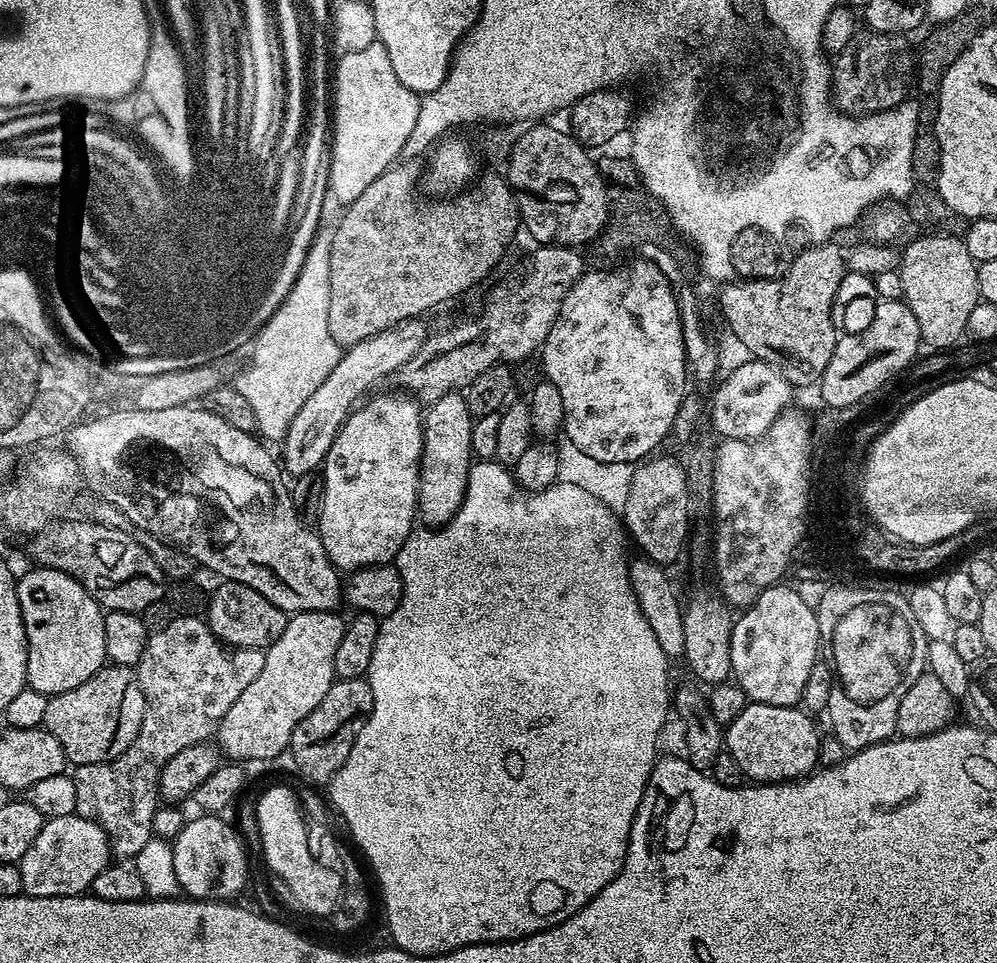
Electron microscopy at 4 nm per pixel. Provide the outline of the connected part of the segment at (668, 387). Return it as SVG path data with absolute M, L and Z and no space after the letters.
M632 260L629 264L621 263L619 266L604 271L588 270L580 279L574 282L572 289L566 294L566 298L560 307L558 318L550 330L550 334L544 339L542 357L544 356L544 372L546 380L553 383L562 394L562 406L564 418L562 432L565 432L566 440L582 450L583 453L597 459L598 462L630 463L635 465L645 458L651 457L657 451L660 443L669 439L672 431L674 416L679 410L679 404L686 393L684 379L690 376L690 368L684 355L684 339L682 338L682 322L680 321L680 305L677 293L672 293L672 284L664 277L664 272L656 264L648 260Z

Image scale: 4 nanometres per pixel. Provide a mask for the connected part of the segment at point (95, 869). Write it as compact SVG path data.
M70 815L49 817L30 849L20 859L23 893L30 897L79 896L111 859L111 841L92 820Z

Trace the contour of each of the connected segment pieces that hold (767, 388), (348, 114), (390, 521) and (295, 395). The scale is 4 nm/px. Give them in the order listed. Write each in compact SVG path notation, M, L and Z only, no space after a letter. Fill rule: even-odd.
M755 358L745 359L745 364L740 364L720 385L716 388L712 400L710 396L710 416L712 412L712 424L726 440L759 440L767 434L770 426L777 420L780 413L785 411L786 406L793 403L793 385L774 366L770 366L764 360Z
M378 42L363 50L343 53L339 58L341 60L337 59L334 64L334 119L330 125L332 165L328 187L333 201L341 200L342 205L349 206L366 186L401 159L402 146L406 146L406 138L410 138L410 130L414 130L418 118L421 97L398 82L398 74L394 74L394 66L390 66L390 54L386 54L386 46Z
M411 395L375 396L348 413L322 465L324 493L318 515L318 535L324 552L338 570L392 564L418 520L420 455L424 449L421 405Z
M317 235L306 254L306 262L302 262L302 270L298 270L294 286L290 286L290 294L286 294L282 306L278 306L263 328L255 333L252 357L241 370L240 377L234 380L234 387L254 410L255 431L265 441L283 441L290 430L290 422L294 422L294 414L302 410L306 398L326 382L326 374L340 361L342 347L330 334L327 322L331 294L330 248L329 237Z

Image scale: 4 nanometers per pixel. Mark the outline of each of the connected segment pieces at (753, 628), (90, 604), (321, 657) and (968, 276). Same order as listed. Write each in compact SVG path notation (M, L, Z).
M777 582L741 612L744 613L735 617L730 638L730 662L735 683L748 695L751 703L787 708L799 705L802 686L806 686L806 678L810 678L810 670L818 662L816 651L822 648L815 608L806 606L787 583Z
M32 566L24 577L21 575L17 579L16 593L28 639L27 687L38 690L47 697L57 696L66 690L74 690L74 686L82 686L86 678L90 678L99 668L104 667L106 663L105 609L101 608L99 602L70 574L53 568Z
M334 611L288 616L286 630L264 652L262 674L238 694L238 702L226 710L214 733L221 753L229 761L272 760L291 745L298 722L326 698L326 690L337 679L334 654L338 654L338 642L342 642L346 627L340 615Z
M923 235L917 240L910 241L905 246L904 252L902 248L898 256L898 271L902 278L902 299L918 322L921 341L929 349L948 350L961 343L960 335L963 337L968 331L966 318L970 318L970 310L974 310L974 306L981 303L977 262L974 258L970 258L970 253L966 250L961 237Z

